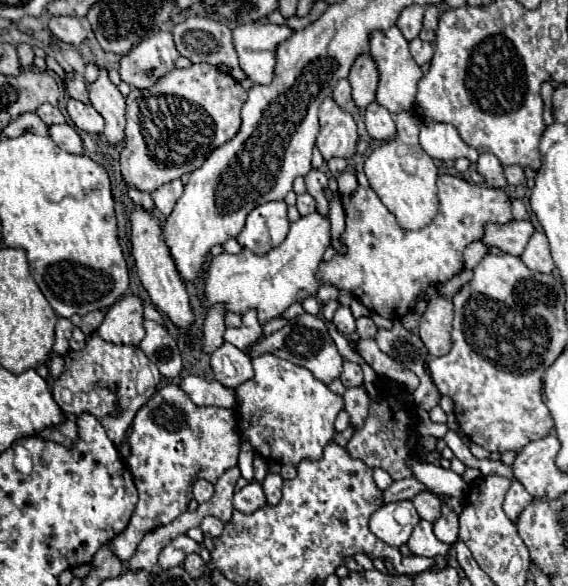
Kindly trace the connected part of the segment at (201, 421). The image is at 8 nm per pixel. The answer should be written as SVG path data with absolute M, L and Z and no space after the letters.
M169 383L157 389L149 403L137 411L127 443L131 449L127 465L139 491L139 503L127 529L111 541L115 555L123 561L133 557L147 533L187 511L193 497L191 487L197 479L215 483L225 469L235 467L235 411L199 407L177 383Z

